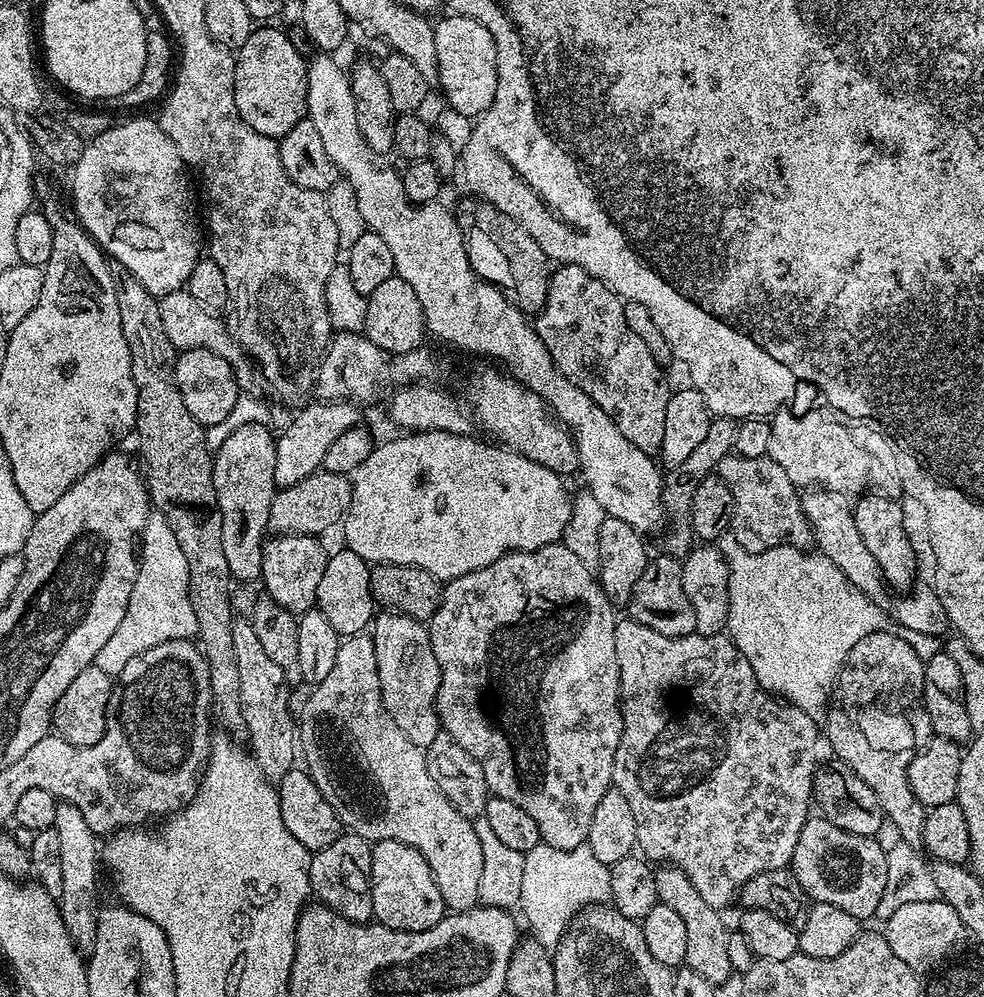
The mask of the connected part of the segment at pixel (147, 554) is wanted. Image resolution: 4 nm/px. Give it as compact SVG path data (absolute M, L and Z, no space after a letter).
M153 511L140 533L136 581L126 614L106 646L98 650L95 663L98 670L106 670L108 676L115 678L122 674L126 662L130 662L130 658L138 658L142 650L162 646L162 642L167 640L192 640L197 630L198 622L188 593L186 554L182 554L182 546L178 546L178 538L174 538L174 530L170 530L163 514Z

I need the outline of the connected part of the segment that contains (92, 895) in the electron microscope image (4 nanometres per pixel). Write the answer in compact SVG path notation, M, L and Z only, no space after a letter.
M67 802L56 805L53 827L58 831L61 848L62 894L57 897L57 904L67 932L81 953L88 954L97 938L98 902L98 866L100 867L100 844L95 832L90 830L82 810Z

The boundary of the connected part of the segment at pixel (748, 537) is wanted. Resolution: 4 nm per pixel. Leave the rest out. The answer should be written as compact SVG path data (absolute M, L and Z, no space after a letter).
M730 454L716 467L721 480L728 483L732 495L732 527L730 531L740 548L748 552L770 550L779 544L795 544L807 549L813 543L812 530L803 514L801 493L786 478L786 470L778 462L762 458L742 458Z

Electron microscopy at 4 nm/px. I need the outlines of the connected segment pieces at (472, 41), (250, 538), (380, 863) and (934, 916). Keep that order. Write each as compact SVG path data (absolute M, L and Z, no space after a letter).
M448 14L445 20L435 21L434 50L438 50L438 88L448 99L447 107L473 118L481 116L494 102L494 90L498 90L498 58L492 30L466 14Z
M268 424L238 426L214 449L212 473L218 510L222 514L222 550L233 581L260 580L262 545L269 531L268 515L278 491L274 482L276 436Z
M377 840L372 844L372 914L375 923L395 932L430 930L446 915L438 882L434 882L426 858L414 846L393 840Z
M943 898L911 900L898 906L898 910L890 914L885 928L888 929L883 929L882 935L890 942L890 950L894 950L894 954L898 954L898 958L914 970L932 968L942 963L966 940L962 918L958 918L958 913Z

